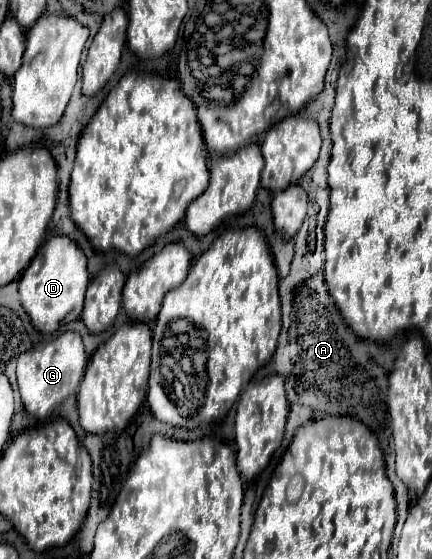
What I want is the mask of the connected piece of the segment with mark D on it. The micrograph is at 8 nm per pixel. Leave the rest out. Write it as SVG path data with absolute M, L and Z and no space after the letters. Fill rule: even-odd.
M52 235L34 255L30 267L20 279L20 303L30 315L34 329L42 333L54 333L62 321L74 321L84 307L84 293L88 287L86 255L68 235Z

